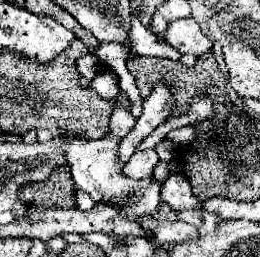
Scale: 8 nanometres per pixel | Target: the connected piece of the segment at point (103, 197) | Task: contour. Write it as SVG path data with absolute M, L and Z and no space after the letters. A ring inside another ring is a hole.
M107 67L99 69L91 85L97 91L99 97L103 97L103 99L107 99L111 103L111 107L114 110L110 118L109 131L107 131L107 135L103 139L97 139L97 141L65 139L65 151L67 151L65 157L69 161L73 181L75 181L75 185L79 189L87 191L95 203L117 205L119 211L121 211L121 217L125 217L127 221L137 221L139 223L141 217L151 217L155 211L161 209L161 203L163 203L163 199L161 199L161 187L163 187L165 179L155 181L155 177L149 175L145 179L137 179L135 181L135 179L123 175L125 163L119 161L117 149L119 149L121 139L129 133L129 123L135 123L137 119L129 113L127 107L123 107L123 105L117 103L117 97L121 95L121 89L119 89L119 77L113 71L107 71Z

